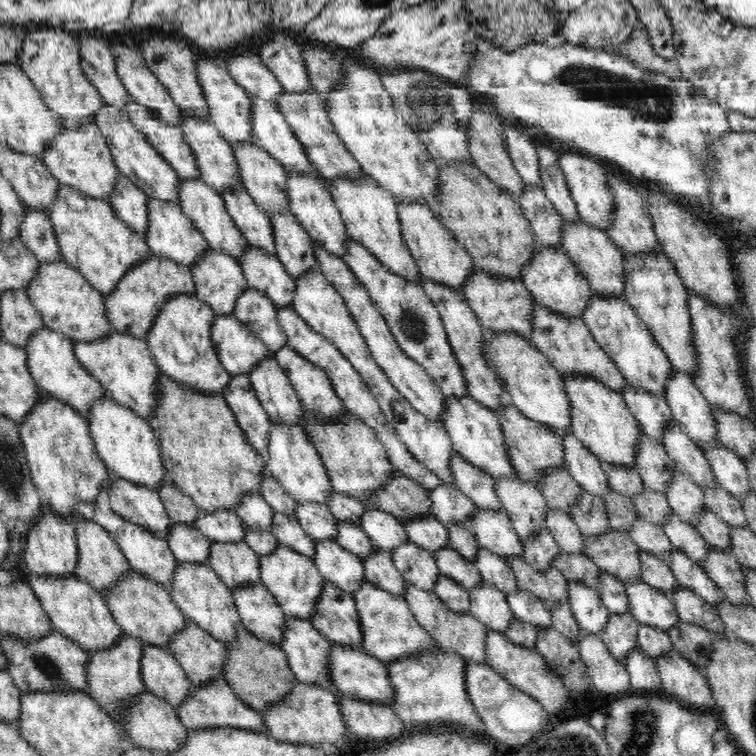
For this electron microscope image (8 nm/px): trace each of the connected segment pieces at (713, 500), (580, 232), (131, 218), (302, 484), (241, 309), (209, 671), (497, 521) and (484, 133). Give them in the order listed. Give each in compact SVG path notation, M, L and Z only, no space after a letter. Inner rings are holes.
M719 483L712 488L701 488L704 494L705 506L726 522L730 527L748 529L749 525L741 502L724 490Z
M581 218L578 222L568 222L564 219L562 248L566 250L579 272L584 275L595 294L604 298L624 297L624 280L626 280L624 251L614 244L606 231L584 222Z
M121 175L108 196L108 202L116 216L133 231L144 233L148 230L148 198L146 192L136 186L132 179Z
M273 422L268 438L269 459L266 472L272 475L284 487L286 493L298 503L310 502L327 505L335 490L332 488L328 471L324 467L320 453L312 445L306 431L301 425L282 424Z
M248 288L238 298L234 314L256 337L275 352L287 345L284 329L278 323L278 307L259 290Z
M187 617L186 629L172 640L168 650L176 657L195 688L224 677L222 668L228 658L226 644L215 640Z
M476 507L468 522L468 527L474 528L474 536L482 548L486 548L504 559L522 558L523 542L515 532L509 513L504 508L490 511Z
M474 97L476 104L473 104L472 116L468 118L468 149L475 161L475 166L495 182L500 188L503 188L513 199L517 200L522 196L524 190L524 179L514 167L512 158L508 155L506 141L504 141L504 129L502 129L502 117L493 111L485 101L479 97ZM482 102L482 104L478 104Z

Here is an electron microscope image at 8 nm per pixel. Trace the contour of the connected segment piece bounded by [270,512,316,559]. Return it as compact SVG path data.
M273 512L273 526L270 532L278 538L282 546L287 546L306 557L315 558L316 545L302 529L296 516L286 516Z

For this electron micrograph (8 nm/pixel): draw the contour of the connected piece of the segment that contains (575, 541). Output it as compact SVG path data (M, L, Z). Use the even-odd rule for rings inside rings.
M550 509L547 513L546 530L552 534L563 552L584 553L584 544L587 543L587 540L585 540L569 513Z

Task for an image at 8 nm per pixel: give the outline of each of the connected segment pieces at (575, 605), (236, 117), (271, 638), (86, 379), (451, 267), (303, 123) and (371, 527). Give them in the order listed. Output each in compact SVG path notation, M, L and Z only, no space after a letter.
M568 580L568 600L574 617L583 631L601 636L608 624L610 611L598 591L585 584Z
M197 58L198 77L202 86L208 111L210 111L210 121L220 131L220 134L232 145L240 142L252 141L252 102L247 91L237 84L231 74L214 64L211 59Z
M262 582L234 588L232 597L244 628L262 641L278 646L283 644L286 614Z
M40 328L32 334L28 346L24 348L28 355L28 369L36 381L36 386L41 387L42 392L67 403L85 419L90 416L92 402L109 396L104 385L98 379L92 377L92 373L76 357L73 340L52 330L51 328Z
M419 202L416 204L396 204L396 210L400 219L400 227L402 227L404 243L410 249L412 257L416 259L421 276L445 284L462 293L464 282L468 280L470 272L475 268L468 251L460 248L452 231L444 226L444 223L440 218L437 218L430 206Z
M285 91L285 94L282 94L276 104L279 111L286 117L290 127L292 127L296 138L304 146L310 163L320 175L327 179L351 178L352 180L364 176L362 166L346 149L344 141L340 139L340 135L334 130L334 125L332 125L330 117L328 117L328 111L326 111L327 108L324 106L324 100L318 97L318 94L298 94Z
M377 509L367 510L361 517L360 528L378 549L386 552L391 552L400 544L409 542L404 524L392 514Z

